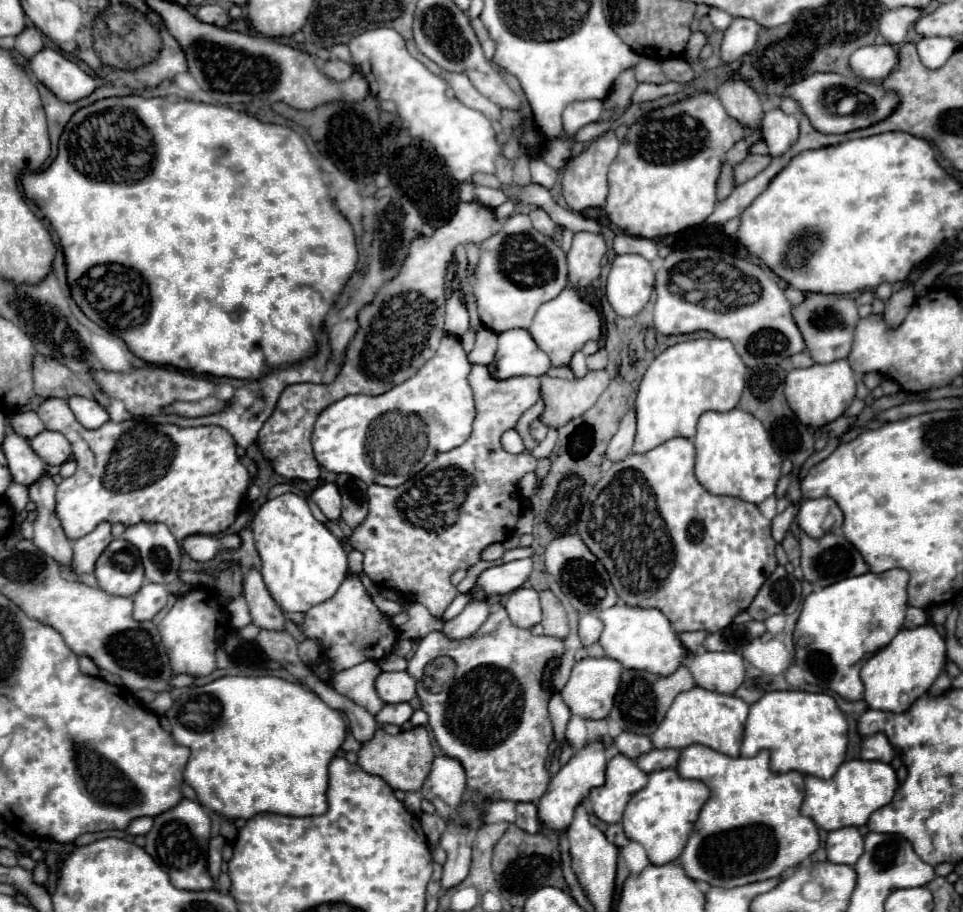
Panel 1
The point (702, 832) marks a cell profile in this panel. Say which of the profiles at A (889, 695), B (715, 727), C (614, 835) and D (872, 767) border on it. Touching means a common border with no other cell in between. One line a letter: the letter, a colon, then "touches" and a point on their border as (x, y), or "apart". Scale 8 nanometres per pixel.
A: apart
B: touches (712, 748)
C: apart
D: touches (802, 803)

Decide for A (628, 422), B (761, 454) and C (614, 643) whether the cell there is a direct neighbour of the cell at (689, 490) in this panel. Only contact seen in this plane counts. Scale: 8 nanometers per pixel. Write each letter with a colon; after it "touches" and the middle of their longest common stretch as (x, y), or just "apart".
A: touches (621, 459)
B: touches (705, 487)
C: touches (657, 609)

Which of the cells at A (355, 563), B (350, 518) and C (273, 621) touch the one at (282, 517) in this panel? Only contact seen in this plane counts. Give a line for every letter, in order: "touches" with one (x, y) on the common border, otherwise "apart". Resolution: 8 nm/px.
A: touches (347, 564)
B: apart
C: touches (269, 592)

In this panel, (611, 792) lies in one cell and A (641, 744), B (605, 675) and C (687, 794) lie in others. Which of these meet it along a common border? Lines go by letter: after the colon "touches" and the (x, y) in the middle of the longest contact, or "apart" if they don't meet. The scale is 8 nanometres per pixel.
A: touches (626, 756)
B: apart
C: touches (632, 795)

